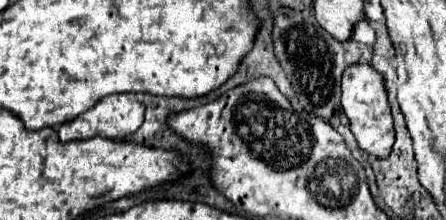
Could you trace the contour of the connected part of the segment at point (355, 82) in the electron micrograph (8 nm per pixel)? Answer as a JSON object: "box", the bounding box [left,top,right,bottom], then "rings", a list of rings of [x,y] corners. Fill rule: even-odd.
{"box":[341,65,395,159],"rings":[[[349,65],[343,73],[343,97],[341,107],[345,115],[349,117],[351,131],[363,151],[369,155],[375,155],[379,159],[387,157],[391,153],[391,145],[395,143],[395,129],[393,129],[393,117],[391,107],[387,101],[387,91],[383,85],[383,77],[371,67],[371,65]]]}

